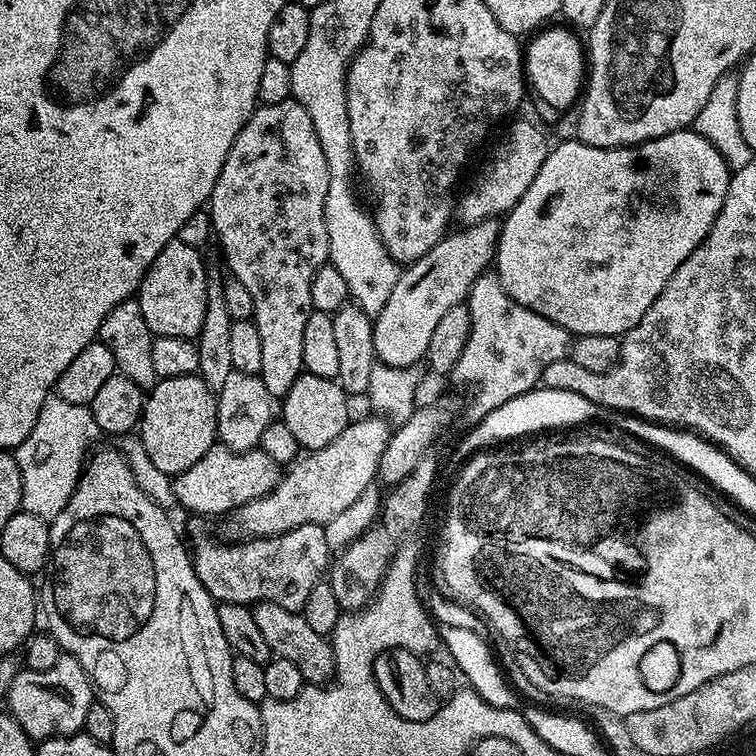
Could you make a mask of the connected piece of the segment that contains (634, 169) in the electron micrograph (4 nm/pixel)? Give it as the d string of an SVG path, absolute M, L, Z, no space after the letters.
M695 130L667 132L665 136L631 148L599 148L584 144L578 138L557 143L542 162L542 170L534 174L530 190L526 190L526 194L522 194L522 198L518 198L518 202L503 217L500 237L496 243L494 274L502 282L506 294L514 298L514 302L542 314L542 318L550 318L550 322L562 326L573 337L590 334L623 337L624 333L642 322L642 314L646 314L658 294L666 290L666 282L674 278L674 270L678 270L678 266L682 266L682 262L686 262L686 258L694 254L706 234L710 234L710 226L714 226L714 218L718 218L722 202L726 202L728 183L731 180L732 172L722 154L718 154L715 146Z

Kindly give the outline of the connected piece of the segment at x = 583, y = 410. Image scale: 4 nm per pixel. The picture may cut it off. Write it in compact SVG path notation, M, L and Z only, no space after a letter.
M537 386L532 391L498 406L498 410L490 410L486 418L471 425L468 433L456 444L452 452L453 469L459 470L473 456L491 449L495 440L512 440L515 436L528 436L531 432L548 432L551 428L572 428L575 424L581 426L595 421L601 415L602 409L590 398L582 398L582 394L574 394L570 390L554 390Z

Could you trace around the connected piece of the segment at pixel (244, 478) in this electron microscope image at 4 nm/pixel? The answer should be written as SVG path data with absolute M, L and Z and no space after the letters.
M219 442L213 444L210 450L206 450L206 454L202 454L202 458L198 458L198 462L194 462L194 466L190 466L190 470L186 470L185 472L179 472L177 476L172 481L172 489L174 490L174 494L176 495L176 503L182 509L185 508L186 511L192 512L188 514L195 514L200 518L209 518L208 516L220 516L223 517L225 514L231 513L233 509L241 508L246 502L250 502L251 500L257 500L258 498L262 498L266 494L270 494L270 490L274 490L274 486L279 483L282 477L282 468L281 465L278 465L274 462L274 458L270 458L266 455L266 453L253 450L251 452L231 452L231 450L225 445Z

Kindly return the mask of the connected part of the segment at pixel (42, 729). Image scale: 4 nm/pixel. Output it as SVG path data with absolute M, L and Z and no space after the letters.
M61 654L58 662L54 662L54 666L50 666L50 670L45 672L17 671L14 682L8 691L6 708L16 719L18 726L22 726L22 730L26 735L33 741L39 742L48 740L52 736L77 735L83 729L86 714L90 710L92 703L94 703L94 689L86 670L82 670L82 666L72 656Z

